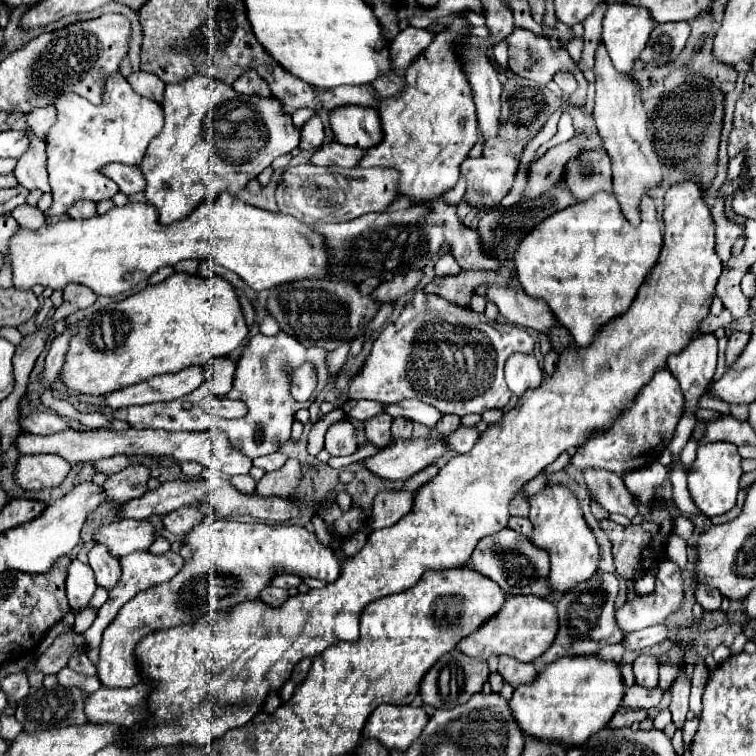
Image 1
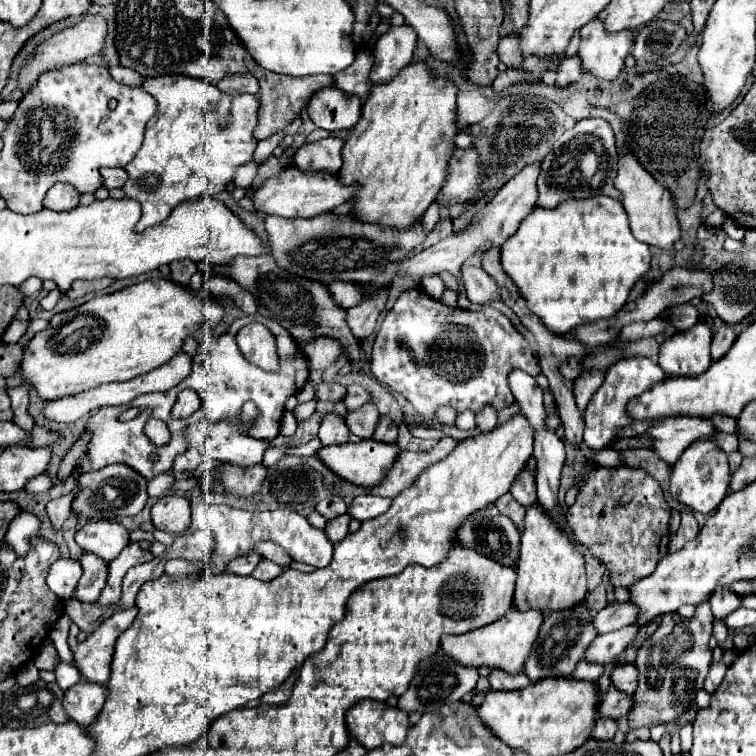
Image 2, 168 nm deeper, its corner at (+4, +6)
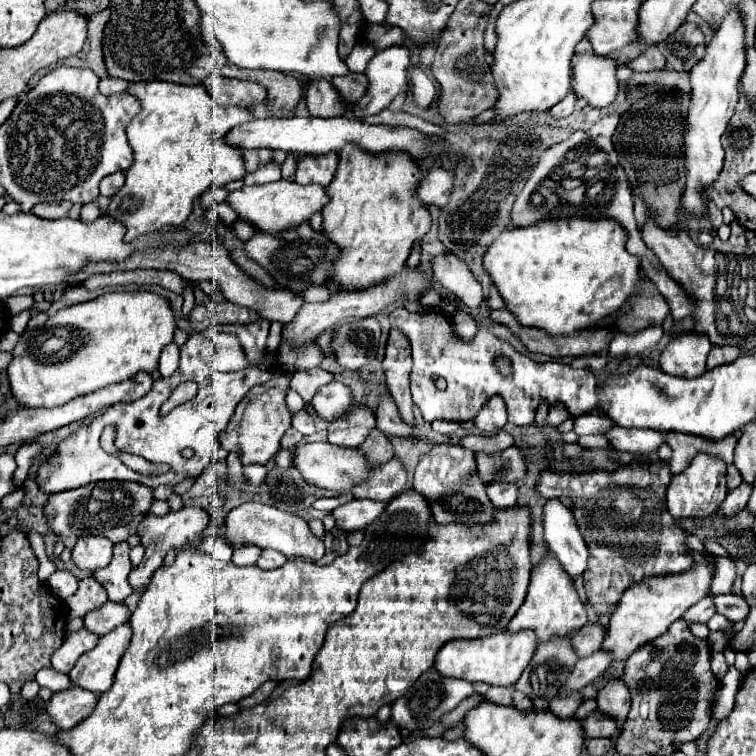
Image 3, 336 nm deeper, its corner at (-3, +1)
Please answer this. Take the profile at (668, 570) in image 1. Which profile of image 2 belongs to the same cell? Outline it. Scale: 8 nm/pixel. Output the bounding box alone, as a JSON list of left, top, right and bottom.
[591,603,637,633]

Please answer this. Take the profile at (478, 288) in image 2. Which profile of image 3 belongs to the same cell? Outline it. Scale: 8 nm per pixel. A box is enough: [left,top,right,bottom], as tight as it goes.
[432,254,484,308]

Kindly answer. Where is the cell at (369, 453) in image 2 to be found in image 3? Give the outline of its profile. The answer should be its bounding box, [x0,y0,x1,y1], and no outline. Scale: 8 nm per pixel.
[294,442,374,494]

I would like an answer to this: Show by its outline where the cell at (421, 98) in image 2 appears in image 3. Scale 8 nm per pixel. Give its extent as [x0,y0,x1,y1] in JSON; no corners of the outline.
[322,144,430,290]

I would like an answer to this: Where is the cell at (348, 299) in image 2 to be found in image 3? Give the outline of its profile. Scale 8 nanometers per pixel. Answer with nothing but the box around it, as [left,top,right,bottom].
[304,284,330,302]

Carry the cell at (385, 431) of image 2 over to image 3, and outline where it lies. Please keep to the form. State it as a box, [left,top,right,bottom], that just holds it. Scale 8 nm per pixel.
[360,430,394,468]

